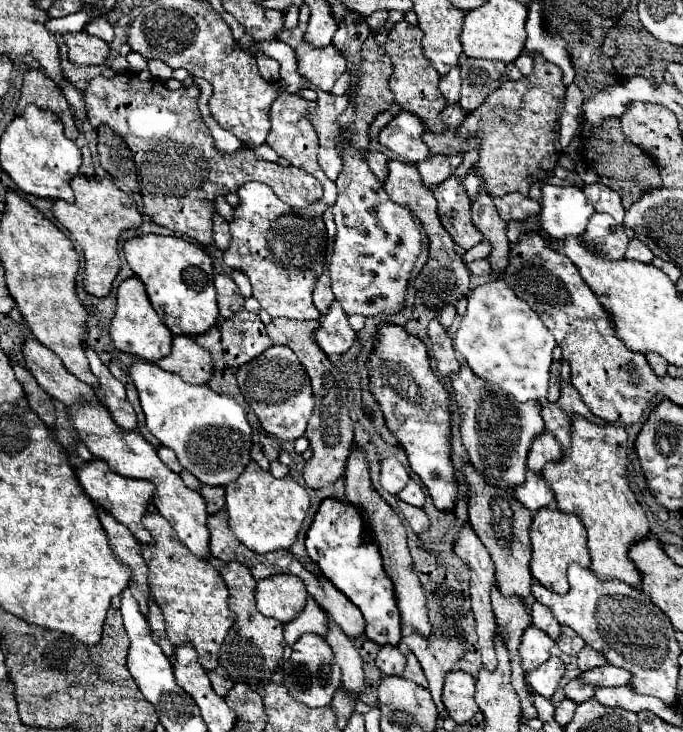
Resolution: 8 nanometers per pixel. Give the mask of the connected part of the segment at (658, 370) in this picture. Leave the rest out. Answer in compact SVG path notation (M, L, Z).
M645 354L647 356L647 360L649 360L649 364L651 364L651 368L653 368L653 372L659 376L659 378L663 378L665 374L667 374L667 360L665 358L661 358L659 354Z

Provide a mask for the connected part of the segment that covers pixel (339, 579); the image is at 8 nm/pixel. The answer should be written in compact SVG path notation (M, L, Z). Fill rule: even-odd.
M331 498L323 500L307 530L305 548L309 558L319 566L321 574L361 610L367 638L379 646L397 646L401 640L401 620L399 610L395 608L393 584L383 570L379 548L363 522L359 508Z

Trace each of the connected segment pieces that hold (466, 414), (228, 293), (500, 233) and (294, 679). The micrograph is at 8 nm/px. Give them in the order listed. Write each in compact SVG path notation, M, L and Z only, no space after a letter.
M467 366L461 368L453 378L455 404L461 414L461 436L463 446L471 458L473 468L483 480L495 488L511 490L525 482L527 454L537 436L545 432L541 418L541 404L537 400L517 402L505 392L499 392L493 384L483 384Z
M215 276L215 290L217 290L217 304L219 304L219 314L229 320L237 312L241 312L241 292L237 284L233 282L231 276Z
M481 186L481 192L477 196L477 200L473 202L473 224L475 228L483 234L485 242L491 244L491 254L487 256L493 272L491 278L499 278L503 268L507 266L507 248L509 248L509 240L507 240L507 222L503 222L493 206L493 198L487 196L485 188Z
M303 634L295 644L293 644L293 654L291 658L283 664L281 676L285 686L289 688L291 696L311 708L319 706L329 706L335 690L341 686L341 670L333 660L333 652L325 638L315 636L315 634Z

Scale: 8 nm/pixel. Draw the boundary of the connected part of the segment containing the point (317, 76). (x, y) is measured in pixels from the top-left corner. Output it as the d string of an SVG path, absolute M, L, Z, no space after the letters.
M303 4L299 12L299 26L295 30L283 30L279 34L281 42L291 44L299 56L299 74L305 76L317 88L331 92L335 80L343 74L343 56L335 52L333 46L317 50L303 44L303 32L309 20L309 8Z

